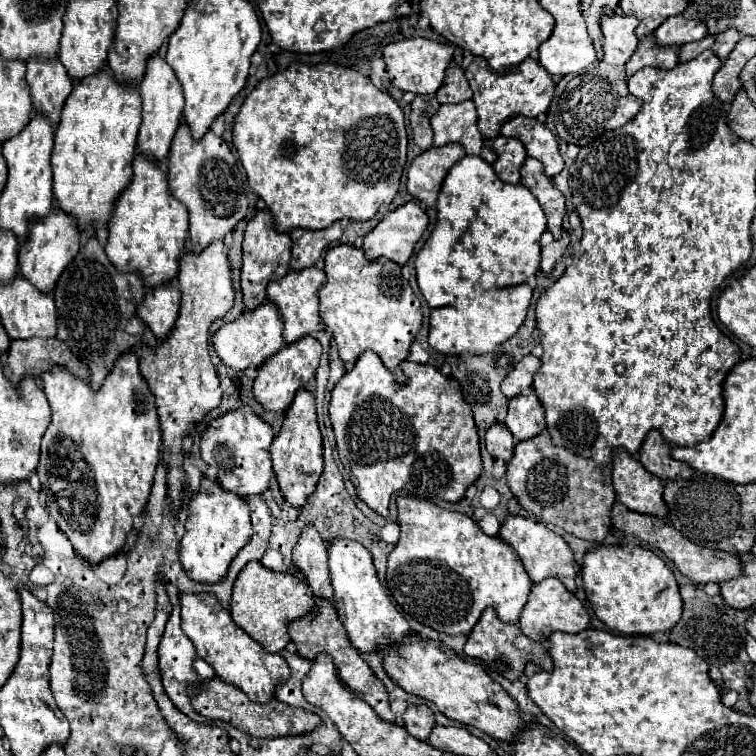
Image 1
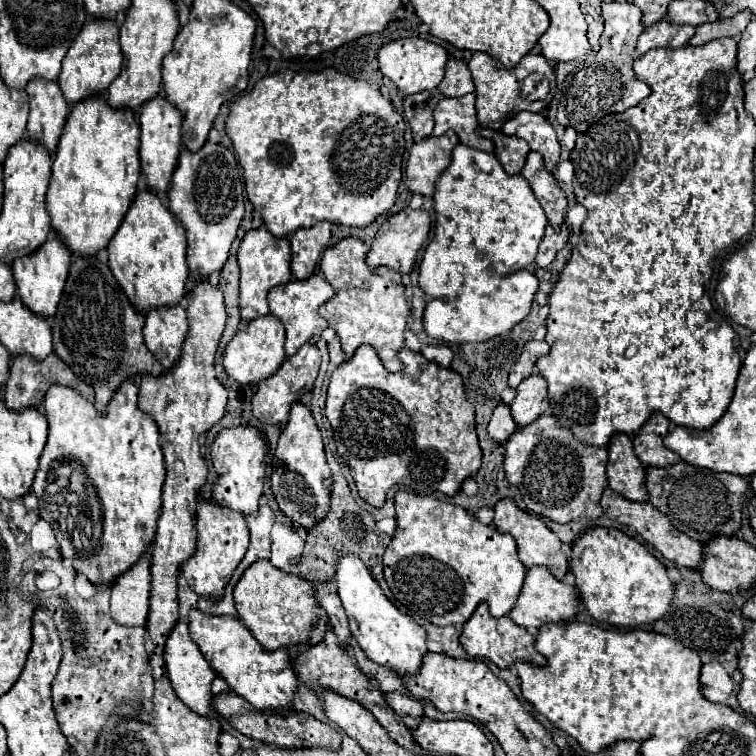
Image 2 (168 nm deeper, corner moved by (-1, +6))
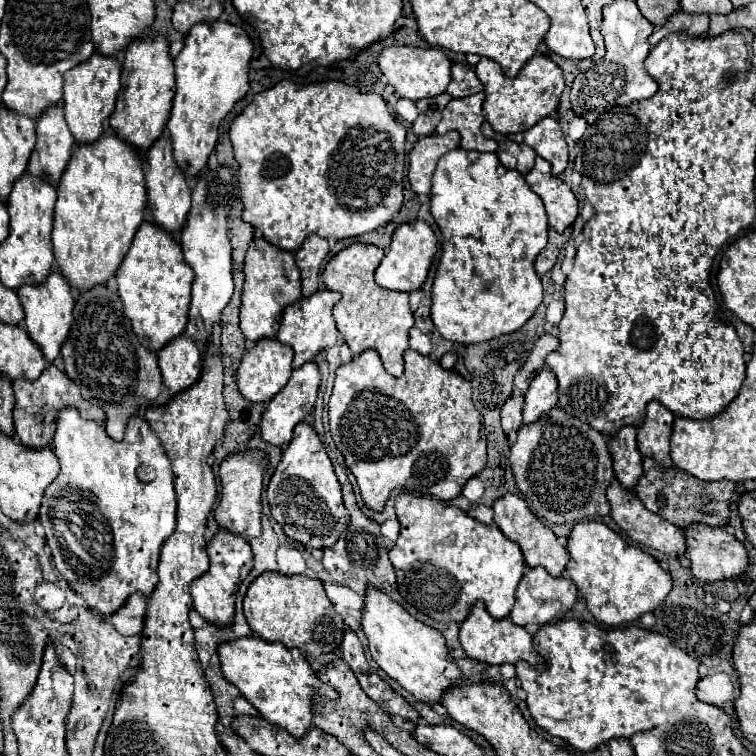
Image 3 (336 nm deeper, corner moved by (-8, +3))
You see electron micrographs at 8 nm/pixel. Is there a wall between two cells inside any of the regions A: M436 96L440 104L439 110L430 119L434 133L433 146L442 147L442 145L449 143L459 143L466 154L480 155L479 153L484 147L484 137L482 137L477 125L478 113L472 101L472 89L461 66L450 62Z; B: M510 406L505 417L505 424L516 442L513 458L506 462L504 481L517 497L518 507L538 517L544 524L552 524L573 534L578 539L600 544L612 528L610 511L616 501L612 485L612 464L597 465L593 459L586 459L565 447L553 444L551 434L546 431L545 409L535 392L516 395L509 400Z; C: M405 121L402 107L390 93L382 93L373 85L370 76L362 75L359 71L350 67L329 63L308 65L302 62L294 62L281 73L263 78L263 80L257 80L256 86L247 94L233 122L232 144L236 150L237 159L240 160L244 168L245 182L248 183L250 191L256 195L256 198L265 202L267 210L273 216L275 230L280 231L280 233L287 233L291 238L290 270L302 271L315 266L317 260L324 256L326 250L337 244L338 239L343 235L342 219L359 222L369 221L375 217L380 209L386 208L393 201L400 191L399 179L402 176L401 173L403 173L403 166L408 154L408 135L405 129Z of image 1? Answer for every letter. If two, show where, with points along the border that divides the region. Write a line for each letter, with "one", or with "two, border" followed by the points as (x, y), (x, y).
A: two, border (471, 100), (466, 99), (457, 103), (440, 104)
B: two, border (545, 430), (543, 429), (531, 438), (516, 442)
C: two, border (340, 222), (337, 220), (320, 229), (293, 228), (289, 233)

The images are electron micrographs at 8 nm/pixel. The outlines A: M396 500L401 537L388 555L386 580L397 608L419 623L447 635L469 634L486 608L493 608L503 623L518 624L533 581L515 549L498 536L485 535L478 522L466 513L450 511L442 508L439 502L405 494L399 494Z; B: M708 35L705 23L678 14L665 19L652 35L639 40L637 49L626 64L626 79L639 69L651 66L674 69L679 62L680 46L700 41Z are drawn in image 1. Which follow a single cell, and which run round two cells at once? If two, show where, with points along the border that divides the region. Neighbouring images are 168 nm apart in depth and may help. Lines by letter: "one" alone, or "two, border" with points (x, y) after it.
A: one
B: two, border (653, 34), (658, 43), (679, 46)

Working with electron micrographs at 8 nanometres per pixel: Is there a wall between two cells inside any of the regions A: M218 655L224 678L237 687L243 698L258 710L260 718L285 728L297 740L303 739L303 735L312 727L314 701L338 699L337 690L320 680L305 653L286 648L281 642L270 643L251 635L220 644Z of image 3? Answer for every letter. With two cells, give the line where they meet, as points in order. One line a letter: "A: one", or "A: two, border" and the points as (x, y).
A: one

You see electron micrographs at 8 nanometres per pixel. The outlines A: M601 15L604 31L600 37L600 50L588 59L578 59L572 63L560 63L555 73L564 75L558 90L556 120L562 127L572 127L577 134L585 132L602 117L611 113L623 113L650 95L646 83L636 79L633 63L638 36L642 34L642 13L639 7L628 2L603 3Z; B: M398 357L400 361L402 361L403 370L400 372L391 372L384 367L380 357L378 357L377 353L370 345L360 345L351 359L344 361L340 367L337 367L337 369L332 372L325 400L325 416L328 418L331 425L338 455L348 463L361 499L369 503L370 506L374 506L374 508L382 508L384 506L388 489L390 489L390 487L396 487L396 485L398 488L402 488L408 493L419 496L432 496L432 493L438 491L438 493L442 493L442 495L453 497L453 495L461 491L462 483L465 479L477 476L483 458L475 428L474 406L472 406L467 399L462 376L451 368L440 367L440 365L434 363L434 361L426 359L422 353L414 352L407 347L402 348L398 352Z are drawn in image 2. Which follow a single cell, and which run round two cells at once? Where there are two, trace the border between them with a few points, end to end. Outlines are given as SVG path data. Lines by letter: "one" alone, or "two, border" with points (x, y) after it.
A: one
B: one

